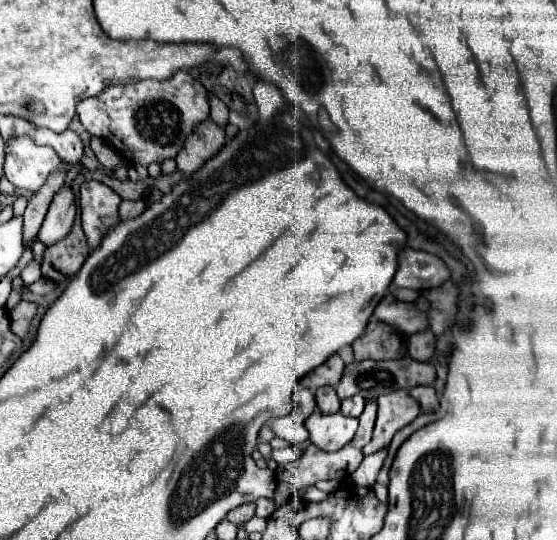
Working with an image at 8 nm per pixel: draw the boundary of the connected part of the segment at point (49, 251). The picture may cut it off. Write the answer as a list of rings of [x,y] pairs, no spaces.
[[[77,209],[75,224],[73,224],[71,232],[63,240],[53,244],[51,248],[45,248],[45,252],[43,252],[41,272],[45,278],[51,280],[51,268],[61,272],[67,278],[75,276],[79,272],[79,268],[83,266],[83,260],[89,254],[89,244],[87,244],[87,238],[83,232],[80,210]]]

